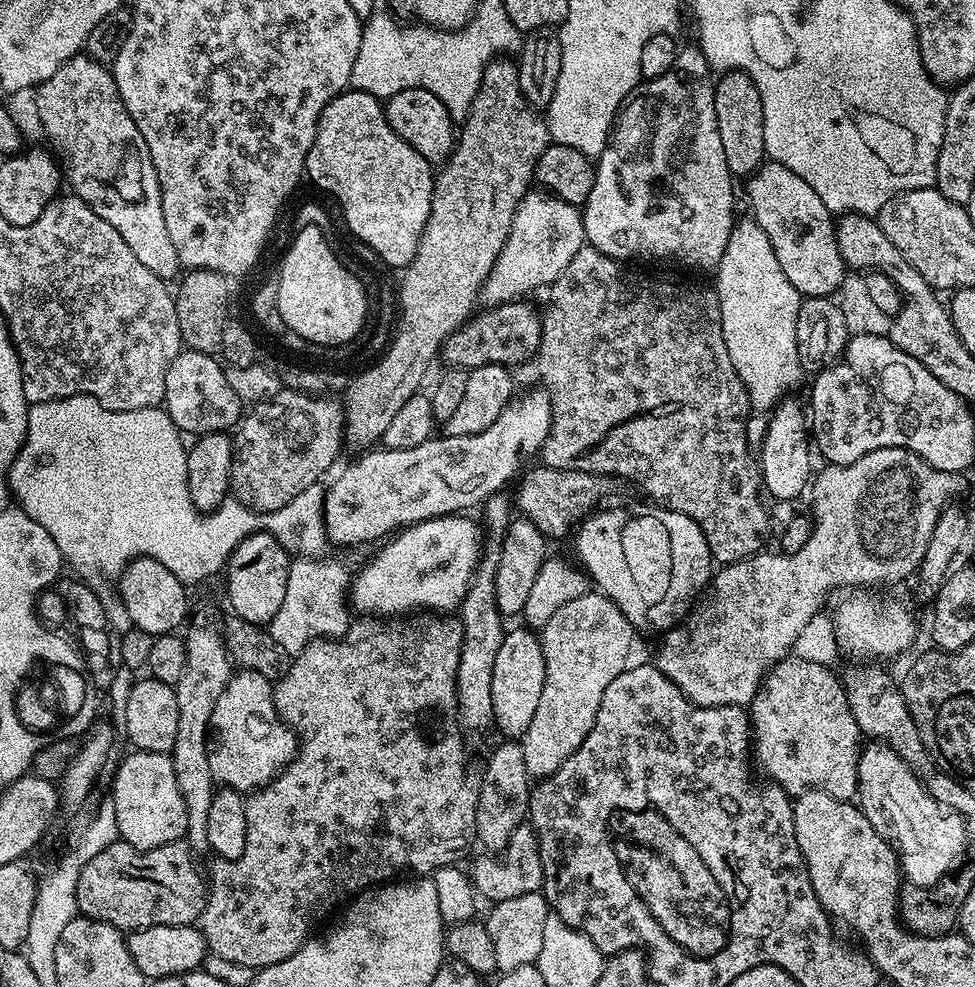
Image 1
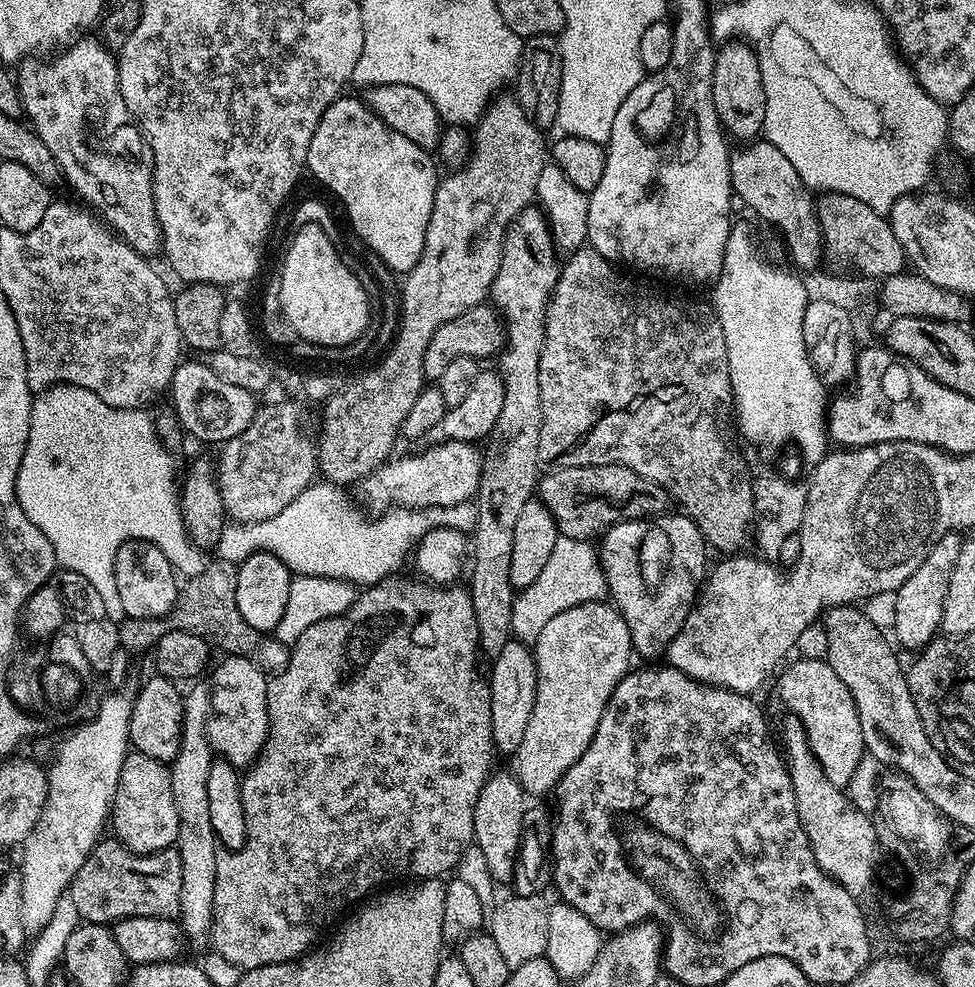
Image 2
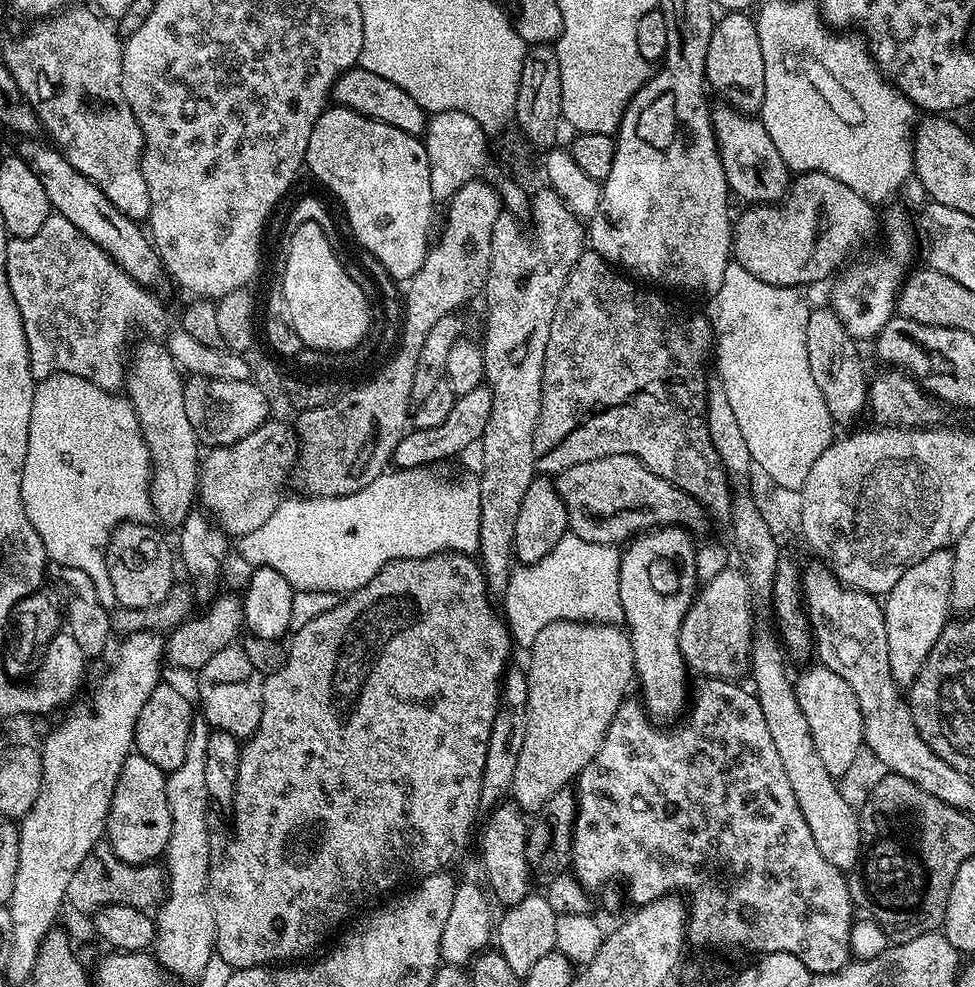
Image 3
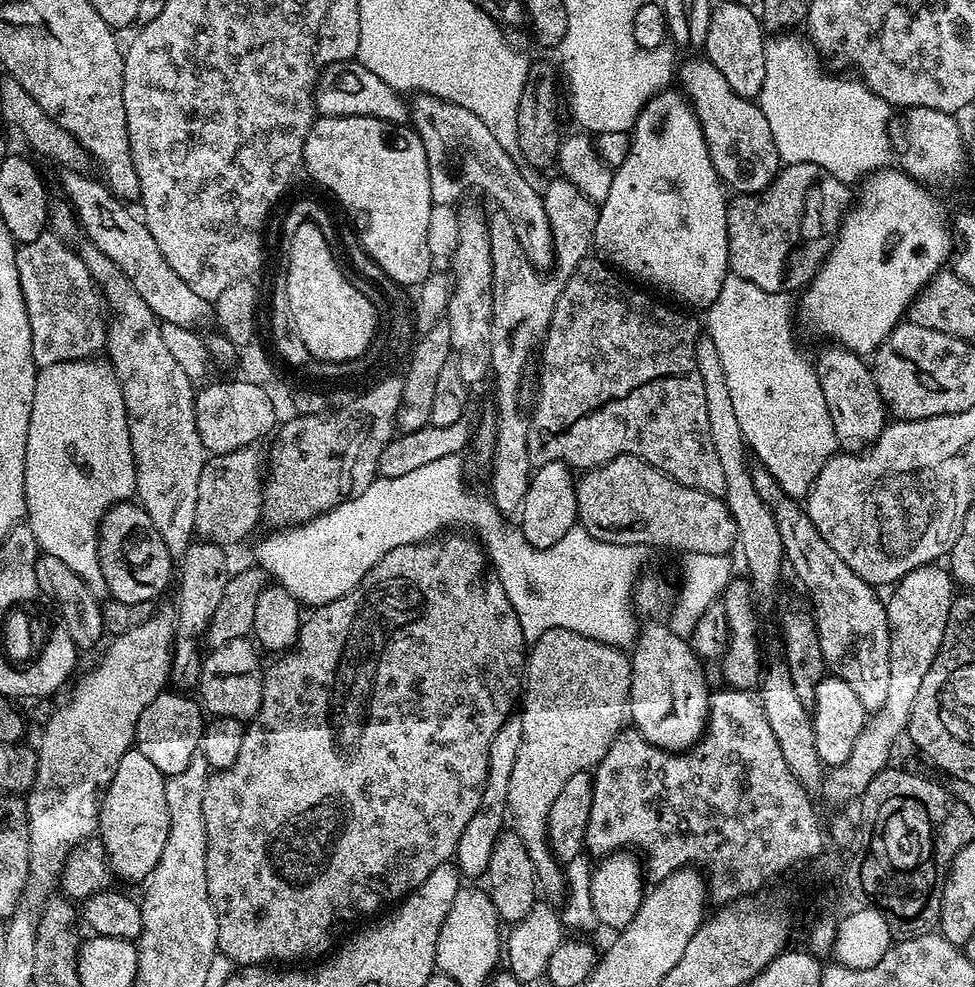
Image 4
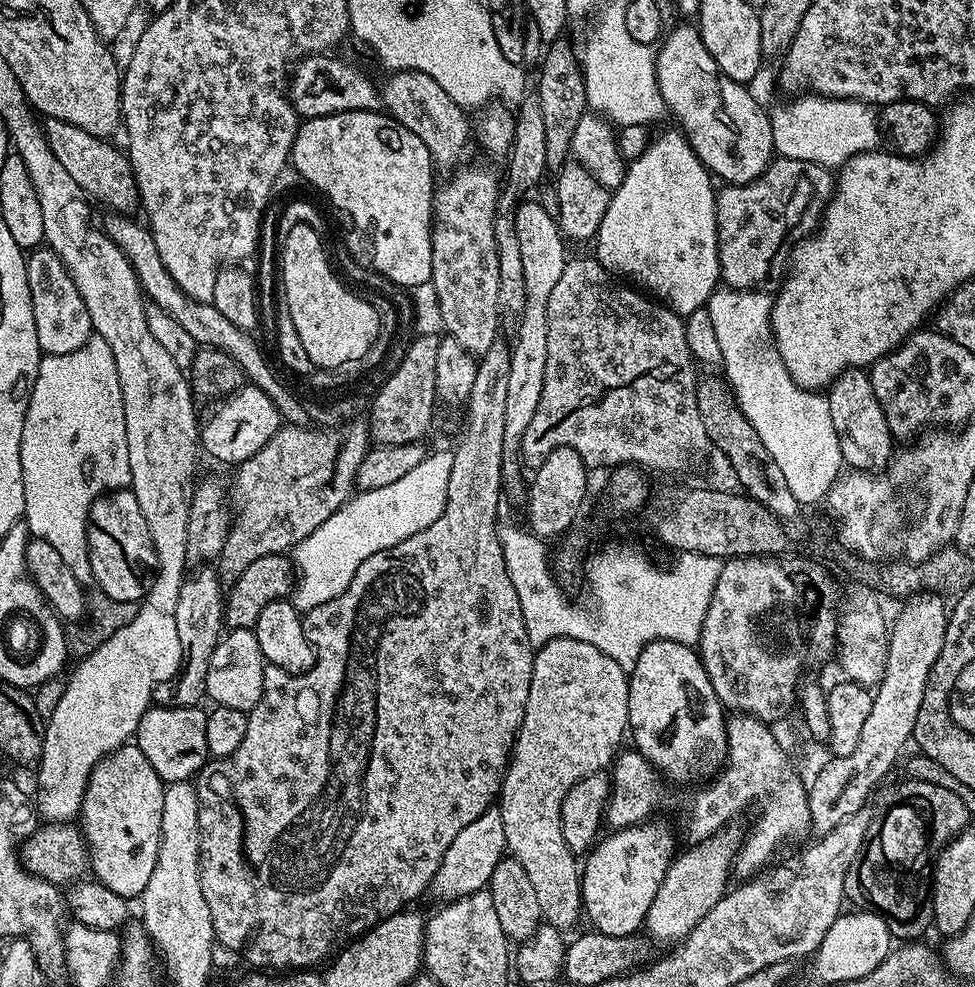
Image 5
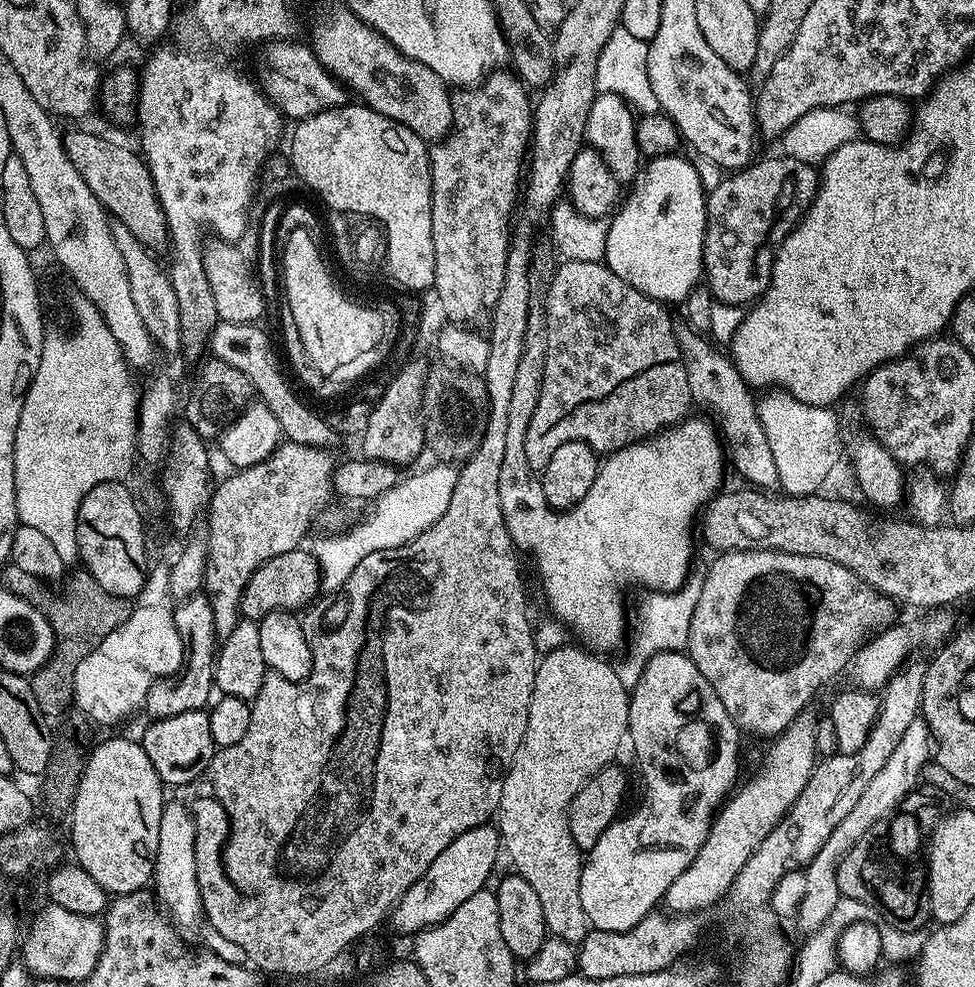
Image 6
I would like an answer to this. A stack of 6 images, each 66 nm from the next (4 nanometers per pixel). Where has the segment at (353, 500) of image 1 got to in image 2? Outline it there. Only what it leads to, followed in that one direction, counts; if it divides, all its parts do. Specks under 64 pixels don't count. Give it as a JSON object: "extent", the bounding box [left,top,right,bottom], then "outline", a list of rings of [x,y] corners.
{"extent":[362,442,485,510],"outline":[[[446,442],[425,447],[425,452],[416,452],[413,456],[404,456],[401,460],[389,459],[371,472],[362,482],[362,489],[368,495],[370,503],[376,510],[384,510],[392,506],[402,508],[452,508],[455,504],[469,503],[480,489],[480,475],[484,472],[485,457],[475,443]]]}

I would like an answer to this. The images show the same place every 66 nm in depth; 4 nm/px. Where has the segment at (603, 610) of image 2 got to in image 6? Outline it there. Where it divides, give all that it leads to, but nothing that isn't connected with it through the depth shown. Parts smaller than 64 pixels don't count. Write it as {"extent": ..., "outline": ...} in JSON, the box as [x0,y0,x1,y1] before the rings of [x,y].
{"extent":[498,646,630,946],"outline":[[[563,646],[543,653],[542,659],[536,665],[526,734],[504,779],[498,809],[498,827],[503,851],[508,851],[508,856],[512,859],[511,867],[530,883],[538,894],[547,931],[568,944],[579,946],[588,936],[590,925],[582,910],[580,897],[582,849],[572,837],[568,825],[568,808],[585,782],[617,759],[616,751],[619,750],[620,743],[625,743],[628,734],[630,692],[624,688],[617,669],[604,661],[607,659],[583,647],[575,647]]]}

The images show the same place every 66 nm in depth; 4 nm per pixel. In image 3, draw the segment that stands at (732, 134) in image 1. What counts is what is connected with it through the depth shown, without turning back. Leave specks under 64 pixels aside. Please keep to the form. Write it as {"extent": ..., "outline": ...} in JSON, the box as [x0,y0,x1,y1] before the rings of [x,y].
{"extent":[704,11,766,114],"outline":[[[729,11],[712,26],[710,50],[706,50],[704,78],[713,93],[720,92],[725,105],[745,114],[756,114],[766,98],[766,66],[762,62],[762,42],[758,38],[756,21],[743,11]]]}

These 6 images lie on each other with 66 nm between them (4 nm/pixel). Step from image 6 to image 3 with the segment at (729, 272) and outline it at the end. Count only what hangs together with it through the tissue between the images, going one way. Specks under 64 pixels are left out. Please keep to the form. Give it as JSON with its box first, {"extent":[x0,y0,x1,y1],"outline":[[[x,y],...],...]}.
{"extent":[732,172,877,289],"outline":[[[821,172],[799,173],[789,183],[784,199],[779,202],[752,204],[745,208],[748,209],[740,217],[735,217],[732,230],[735,263],[763,282],[780,287],[799,289],[818,280],[828,280],[841,267],[840,260],[847,261],[847,256],[858,251],[864,239],[876,228],[877,209],[870,201],[862,198],[858,190],[850,190],[846,182],[838,182],[838,178],[830,178],[830,174]]]}

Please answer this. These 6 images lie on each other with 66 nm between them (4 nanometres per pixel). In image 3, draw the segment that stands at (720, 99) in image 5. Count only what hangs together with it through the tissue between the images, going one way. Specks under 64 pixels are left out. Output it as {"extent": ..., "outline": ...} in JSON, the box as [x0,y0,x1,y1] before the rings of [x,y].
{"extent":[712,107,790,204],"outline":[[[713,107],[712,129],[716,135],[718,154],[722,158],[722,170],[733,197],[741,196],[752,204],[770,204],[784,199],[790,183],[790,170],[774,146],[774,138],[766,130],[763,119],[753,118],[736,108]]]}

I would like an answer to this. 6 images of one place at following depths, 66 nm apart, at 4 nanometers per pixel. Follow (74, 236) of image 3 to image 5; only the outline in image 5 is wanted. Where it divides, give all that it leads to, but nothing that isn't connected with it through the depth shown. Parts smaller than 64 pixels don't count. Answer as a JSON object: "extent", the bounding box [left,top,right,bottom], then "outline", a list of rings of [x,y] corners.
{"extent":[27,246,94,356],"outline":[[[41,246],[27,257],[30,302],[34,310],[34,326],[38,330],[41,353],[57,356],[78,350],[94,335],[90,310],[82,302],[82,294],[74,286],[59,256],[47,246]]]}

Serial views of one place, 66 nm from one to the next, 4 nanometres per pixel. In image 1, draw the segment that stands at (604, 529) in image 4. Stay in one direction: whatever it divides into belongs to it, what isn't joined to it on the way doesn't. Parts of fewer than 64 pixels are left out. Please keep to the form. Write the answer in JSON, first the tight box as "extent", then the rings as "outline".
{"extent":[514,466,614,541],"outline":[[[537,466],[526,472],[519,477],[520,485],[514,491],[515,507],[521,517],[534,522],[540,533],[553,541],[562,539],[564,535],[567,537],[585,516],[597,511],[607,501],[604,499],[611,494],[614,482],[612,476],[561,468]]]}

